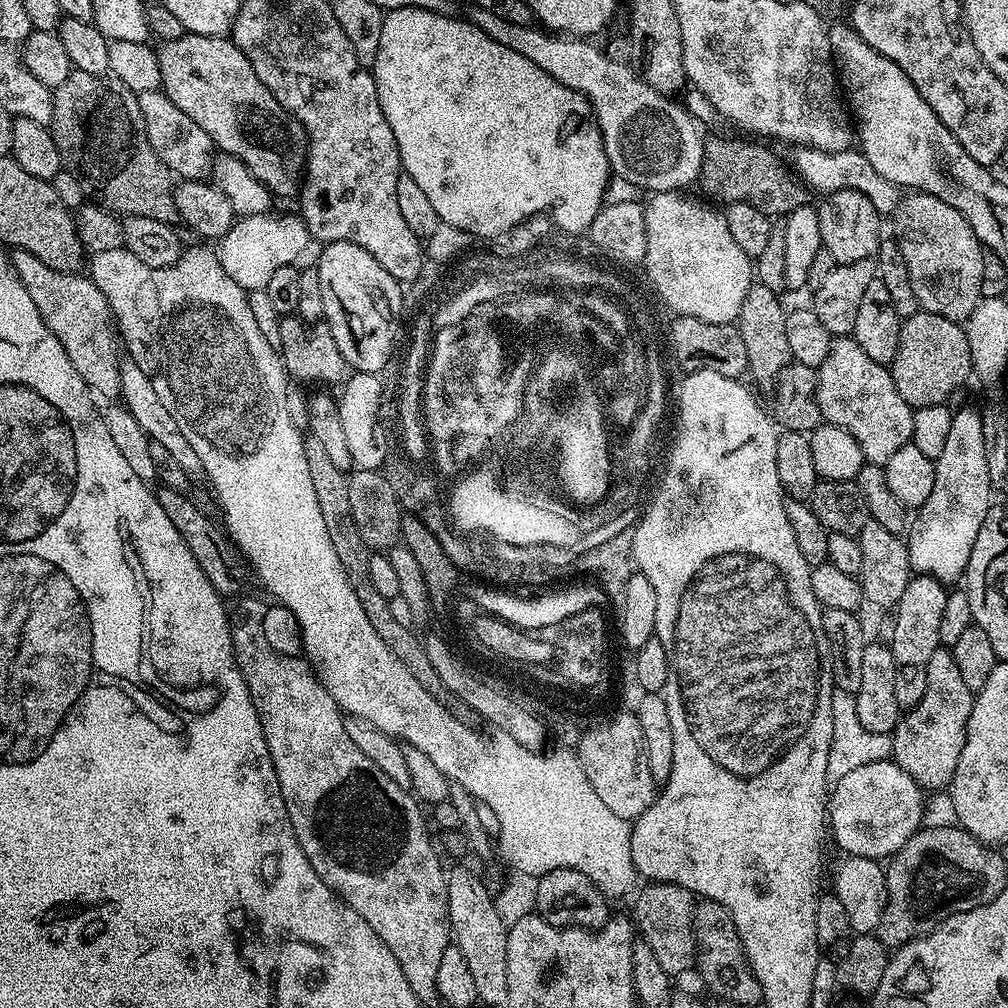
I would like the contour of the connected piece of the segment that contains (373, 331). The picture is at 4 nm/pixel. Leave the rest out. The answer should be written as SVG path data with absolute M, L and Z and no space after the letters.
M334 240L323 245L320 261L315 261L318 279L322 282L322 306L324 307L323 323L334 334L334 342L338 342L338 350L342 354L345 365L358 372L383 373L383 368L392 360L391 350L398 339L398 321L402 316L402 284L382 266L378 266L378 258L362 246L345 240Z

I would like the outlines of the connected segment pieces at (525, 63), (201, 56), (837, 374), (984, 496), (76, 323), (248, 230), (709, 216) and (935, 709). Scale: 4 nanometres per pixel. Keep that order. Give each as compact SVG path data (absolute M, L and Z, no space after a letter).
M394 8L385 15L382 22L382 38L378 41L378 58L374 58L371 74L374 86L378 90L378 102L382 106L382 114L386 122L390 122L390 130L394 130L394 138L398 142L401 169L418 187L424 191L430 206L434 206L434 214L442 224L457 227L458 230L470 232L501 231L508 224L519 222L520 216L549 212L555 214L564 223L565 230L571 232L584 231L584 223L594 218L598 206L603 205L608 191L610 169L606 150L602 142L600 127L588 99L570 86L562 86L546 72L542 66L530 62L530 58L522 58L502 42L494 42L490 34L486 34L471 19L456 20L455 15L443 16L421 8Z
M185 32L184 36L173 41L163 41L159 45L156 57L160 67L160 88L164 95L182 110L193 122L198 122L202 130L211 138L213 145L221 153L238 158L268 187L273 197L297 195L302 183L302 173L308 151L308 136L304 127L285 108L278 98L262 86L262 78L254 74L254 66L250 66L250 58L238 50L238 46L228 36L203 36L193 32Z
M851 335L835 337L830 352L816 369L816 401L827 423L846 430L858 442L865 461L883 466L897 450L909 443L914 430L914 409L898 394L891 371L874 362Z
M934 474L934 490L930 490L930 498L915 513L906 532L906 543L910 554L910 566L913 573L932 576L945 586L961 579L968 571L970 550L974 550L974 542L978 538L978 530L982 530L982 522L986 522L986 514L990 507L988 501L990 483L987 474Z
M21 248L15 249L11 257L18 278L22 278L22 286L26 286L34 306L38 306L38 314L42 314L42 322L46 322L46 326L50 326L50 334L62 342L62 350L66 350L66 358L70 358L74 370L78 370L97 397L119 397L122 348L118 343L112 311L102 290L98 290L96 283L87 275L50 270L46 262L38 262L34 254Z
M264 213L262 215L250 215L239 217L223 237L220 238L217 245L217 256L222 268L228 277L233 278L247 292L263 291L267 282L270 282L271 275L274 270L278 270L279 266L297 263L299 257L312 244L308 227L305 226L304 220L296 214L293 216L276 216L275 213Z
M677 190L653 192L647 197L646 203L649 205L649 245L647 249L652 276L655 277L664 296L667 296L676 308L684 309L689 316L702 318L702 322L730 324L739 321L742 298L746 298L754 282L753 257L747 256L742 246L734 242L734 238L730 235L730 226L726 226L723 211L715 212L712 208L704 208L703 199L695 200L692 196L684 195L688 194Z
M941 646L934 650L930 662L926 665L926 694L922 694L922 702L907 709L896 723L892 738L891 759L896 761L914 782L918 782L925 790L944 790L952 783L954 769L958 766L958 757L962 754L962 746L966 744L966 726L970 718L970 710L974 699L973 689L966 686L962 674L958 670L958 662L954 662L951 651Z

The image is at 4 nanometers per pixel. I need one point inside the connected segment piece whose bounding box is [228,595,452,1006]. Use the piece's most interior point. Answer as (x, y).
(365, 836)

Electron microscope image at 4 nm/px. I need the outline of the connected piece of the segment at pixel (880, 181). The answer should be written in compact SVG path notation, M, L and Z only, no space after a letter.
M797 147L793 152L796 153L792 156L793 165L791 164L791 167L800 183L813 193L827 194L847 188L856 190L866 194L866 198L870 198L870 202L874 204L874 210L878 210L881 214L895 213L902 203L901 189L891 184L886 178L882 178L882 174L878 174L878 170L874 170L874 166L870 166L864 153L859 150L823 152L813 148Z

